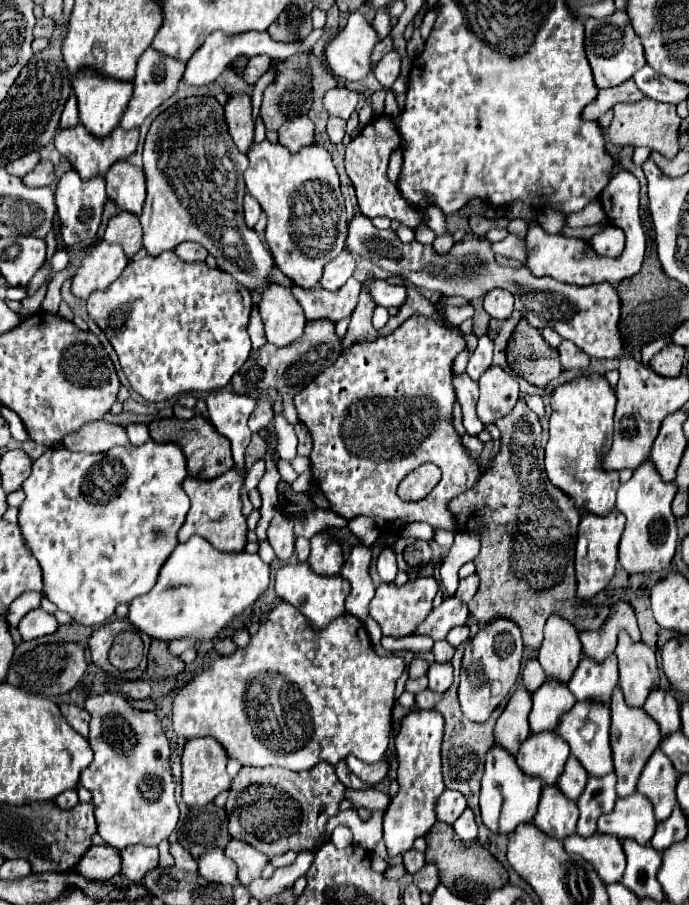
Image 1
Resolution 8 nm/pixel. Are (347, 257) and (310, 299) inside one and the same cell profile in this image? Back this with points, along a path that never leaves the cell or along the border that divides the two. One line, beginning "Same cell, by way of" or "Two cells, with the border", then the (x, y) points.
Two cells, with the border (319, 286), (325, 288), (325, 290), (335, 291), (341, 288), (341, 286), (344, 286), (347, 283), (347, 280), (349, 280), (349, 278), (352, 277)

